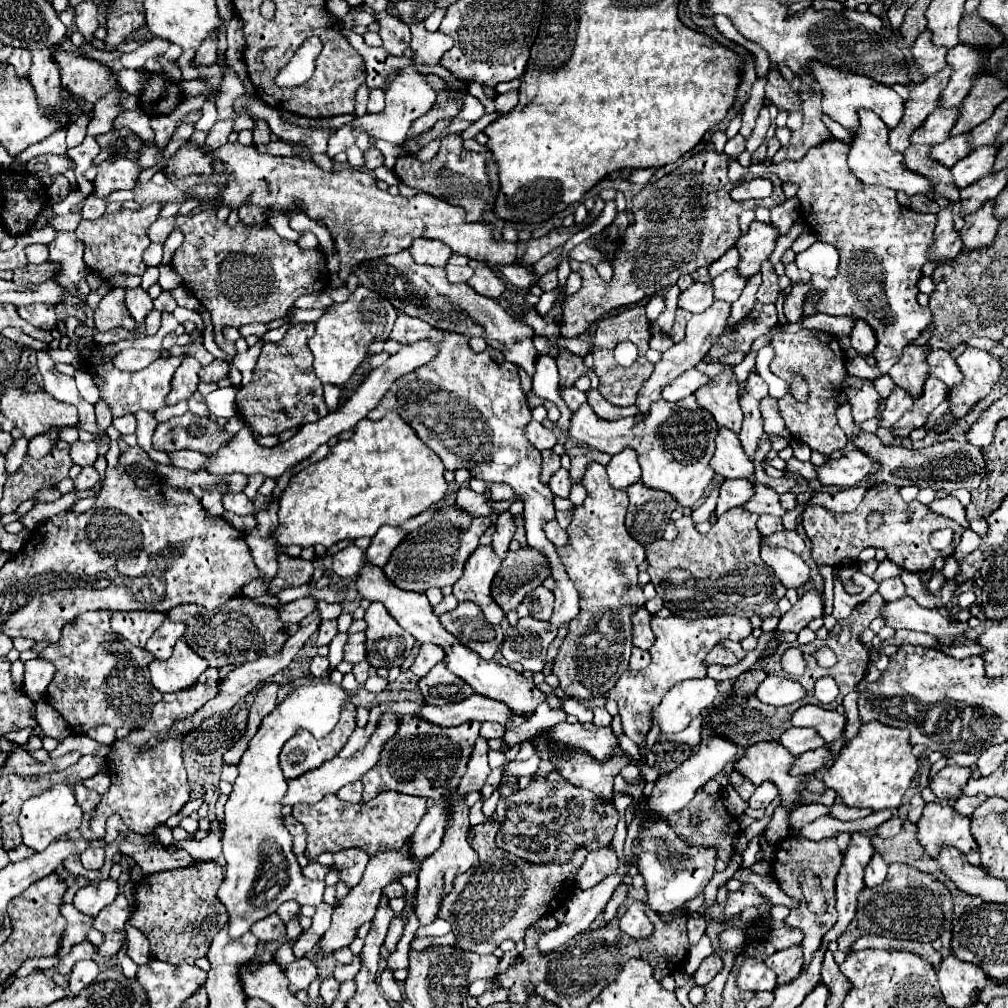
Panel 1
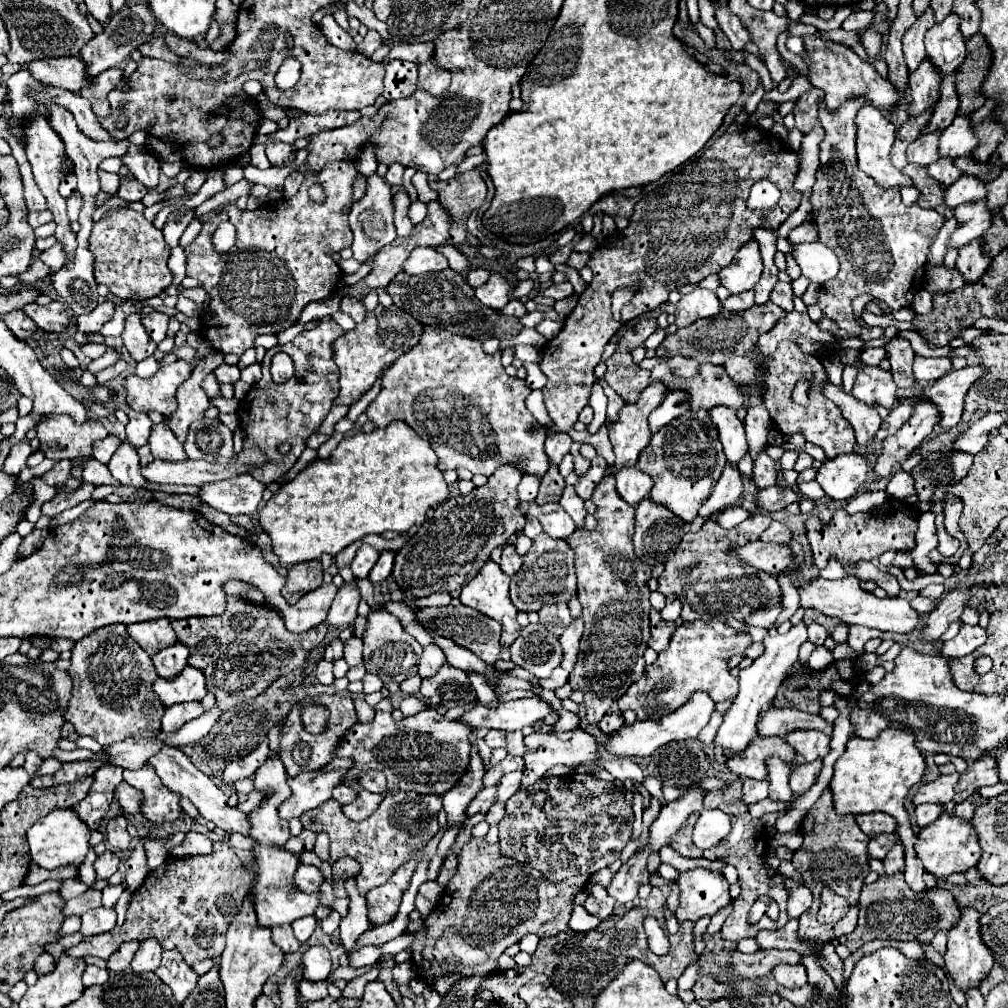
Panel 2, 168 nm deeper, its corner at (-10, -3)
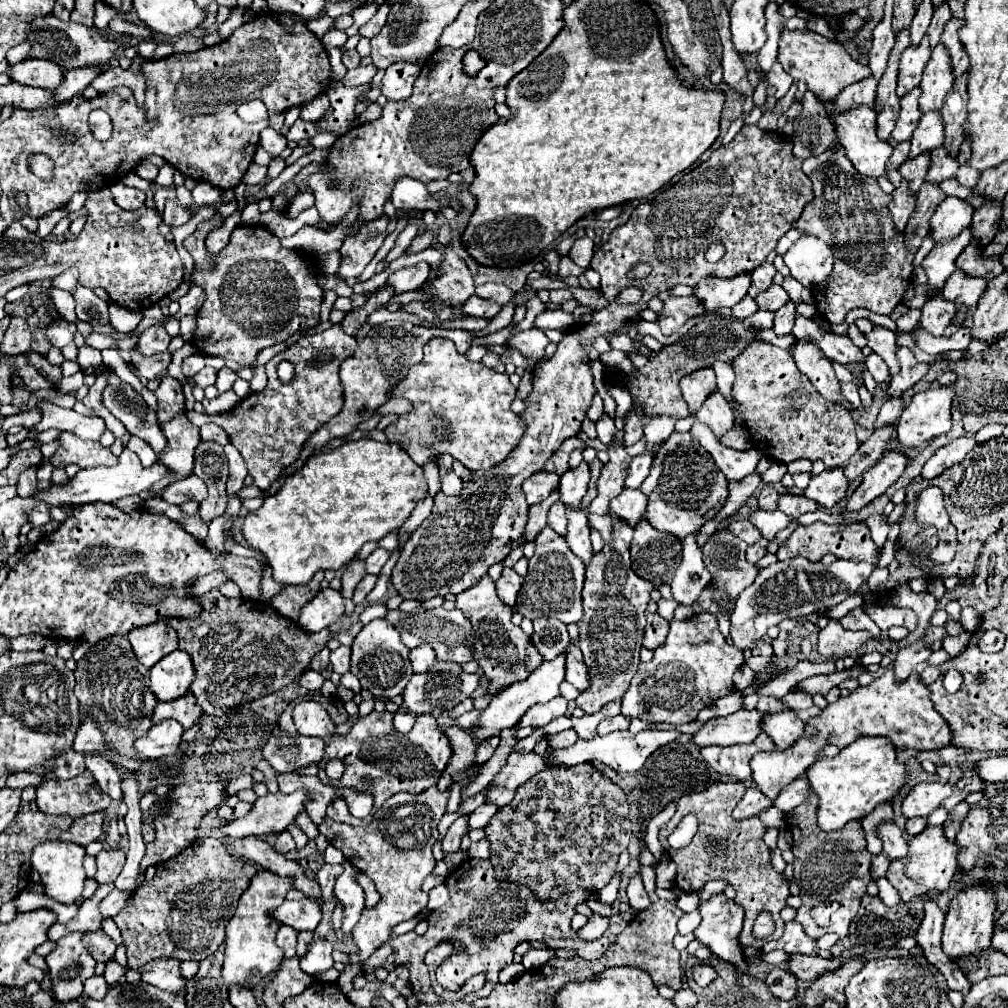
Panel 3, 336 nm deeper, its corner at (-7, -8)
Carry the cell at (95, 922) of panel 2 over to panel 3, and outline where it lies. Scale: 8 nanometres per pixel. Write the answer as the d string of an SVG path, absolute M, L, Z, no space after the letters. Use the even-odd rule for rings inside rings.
M95 930L95 932L85 932L83 936L83 946L87 948L87 952L97 960L97 962L109 962L115 954L115 942L103 932L103 930Z

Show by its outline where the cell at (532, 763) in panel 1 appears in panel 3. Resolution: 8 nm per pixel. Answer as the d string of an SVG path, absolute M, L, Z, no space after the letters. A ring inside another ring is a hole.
M485 802L481 804L471 816L469 816L469 828L485 828L489 824L489 820L495 816L497 812L497 804L491 804L491 802Z

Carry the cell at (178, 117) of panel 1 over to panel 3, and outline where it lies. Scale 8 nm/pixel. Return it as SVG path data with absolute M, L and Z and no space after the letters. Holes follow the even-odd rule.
M115 182L111 186L111 192L113 192L117 206L123 210L137 210L137 208L145 206L145 192L137 190L137 188L129 188L123 182Z

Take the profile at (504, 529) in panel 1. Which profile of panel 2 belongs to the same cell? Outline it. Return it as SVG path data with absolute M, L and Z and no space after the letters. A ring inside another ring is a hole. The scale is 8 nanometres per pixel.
M504 545L504 547L502 547L500 569L504 569L504 573L506 573L508 577L512 577L520 567L522 567L522 559L520 559L520 555L516 553L516 547L514 547L514 545Z

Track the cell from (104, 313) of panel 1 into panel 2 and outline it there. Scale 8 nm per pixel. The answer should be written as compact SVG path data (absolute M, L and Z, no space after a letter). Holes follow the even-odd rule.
M134 313L126 319L126 329L122 333L122 339L124 339L124 345L130 353L130 357L138 363L146 357L152 357L154 351L156 351L156 343L152 343L140 323L140 315Z

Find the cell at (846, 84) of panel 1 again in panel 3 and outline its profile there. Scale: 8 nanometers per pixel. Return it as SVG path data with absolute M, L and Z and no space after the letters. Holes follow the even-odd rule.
M783 28L781 38L779 38L779 56L777 56L777 60L781 62L785 72L795 82L805 80L807 90L811 90L823 102L835 100L837 94L845 86L855 84L855 82L871 76L869 66L857 62L855 58L851 58L847 54L847 50L843 48L843 44L839 44L835 40L827 40L827 38L823 38L823 36L819 36L817 32L811 32L811 30L787 30L787 28Z

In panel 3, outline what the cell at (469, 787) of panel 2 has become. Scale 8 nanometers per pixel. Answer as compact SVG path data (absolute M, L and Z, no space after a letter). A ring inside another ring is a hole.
M449 726L445 728L445 734L453 744L453 760L449 760L449 768L445 768L445 776L441 776L437 784L439 792L445 792L451 786L453 774L467 772L475 764L475 754L477 754L477 744L473 742L471 734L465 732L463 728Z

